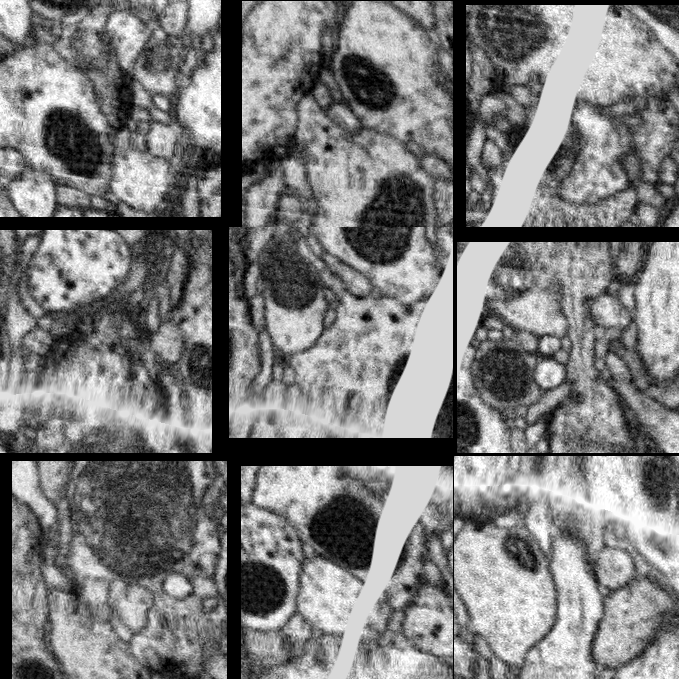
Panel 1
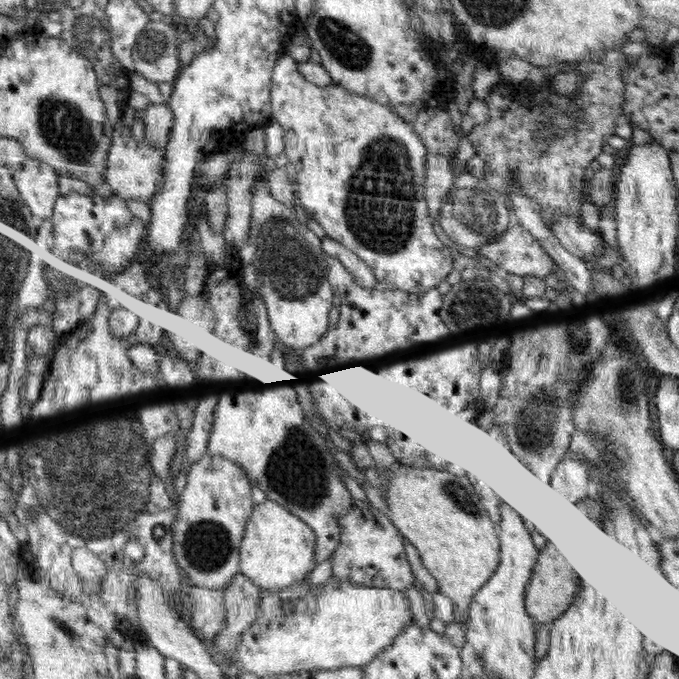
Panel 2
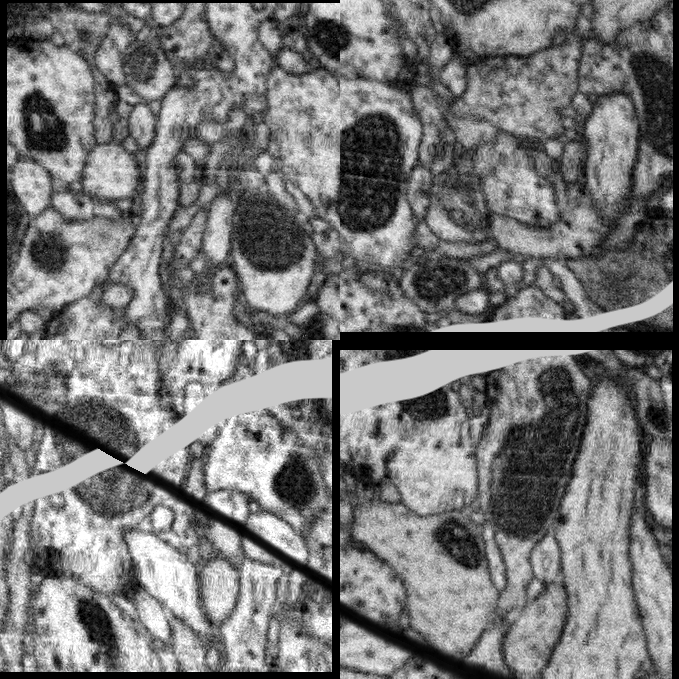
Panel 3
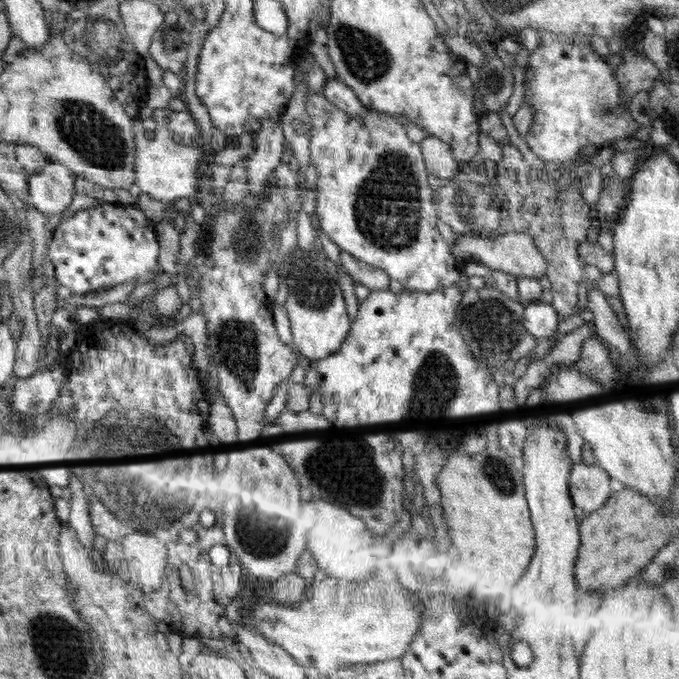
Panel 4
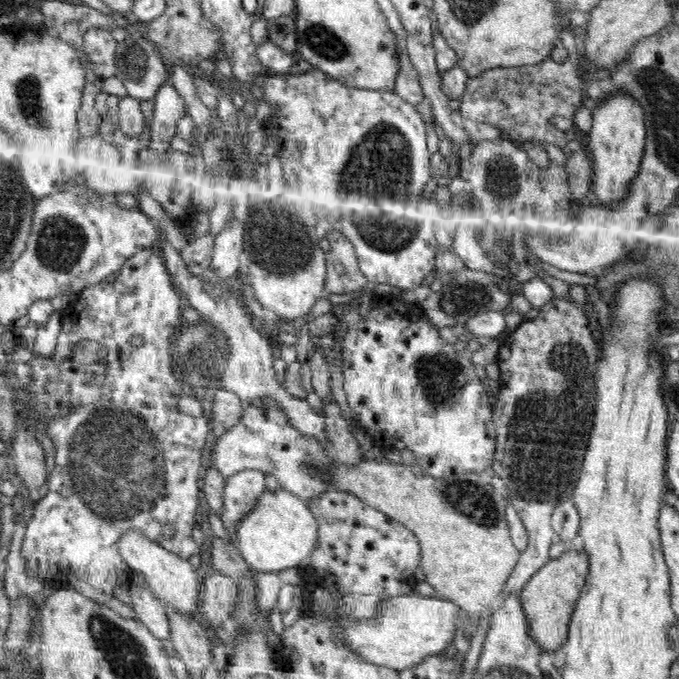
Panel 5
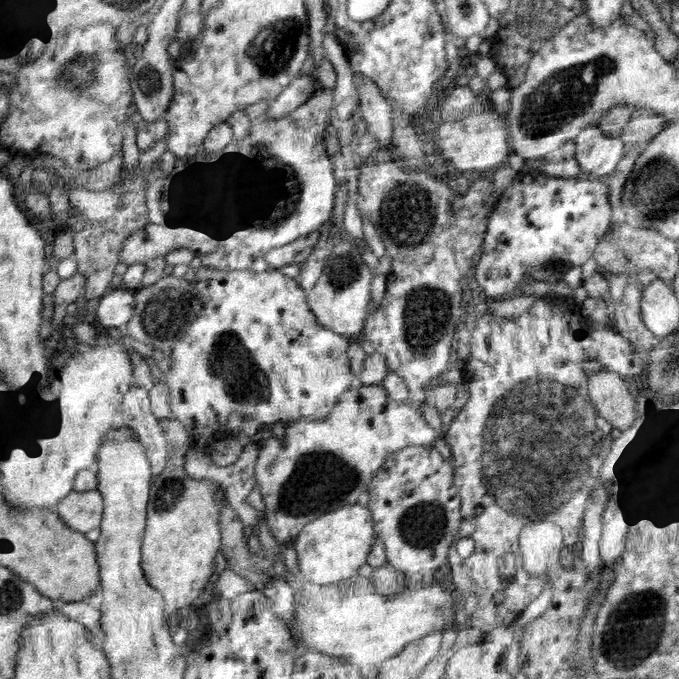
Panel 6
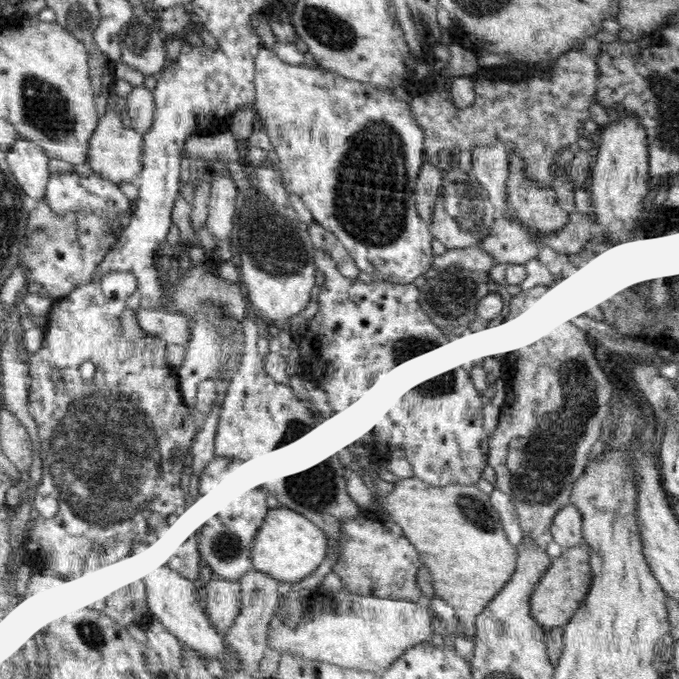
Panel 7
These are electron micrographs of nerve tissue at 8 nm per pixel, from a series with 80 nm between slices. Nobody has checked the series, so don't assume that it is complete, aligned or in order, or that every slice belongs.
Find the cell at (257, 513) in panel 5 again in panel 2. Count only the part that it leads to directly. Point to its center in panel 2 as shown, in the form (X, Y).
(280, 551)

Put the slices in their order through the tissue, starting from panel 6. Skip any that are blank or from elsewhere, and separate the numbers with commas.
6, 4, 1, 2, 7, 3, 5

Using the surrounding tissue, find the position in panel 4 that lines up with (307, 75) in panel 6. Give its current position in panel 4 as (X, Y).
(336, 87)

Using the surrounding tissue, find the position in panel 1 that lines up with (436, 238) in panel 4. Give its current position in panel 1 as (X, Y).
(422, 249)

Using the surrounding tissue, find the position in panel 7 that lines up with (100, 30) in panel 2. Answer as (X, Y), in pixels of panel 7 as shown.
(90, 15)

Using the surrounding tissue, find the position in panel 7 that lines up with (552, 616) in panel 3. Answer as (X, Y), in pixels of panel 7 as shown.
(572, 578)

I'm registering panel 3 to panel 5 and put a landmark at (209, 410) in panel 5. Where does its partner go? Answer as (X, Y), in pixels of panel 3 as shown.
(182, 405)

